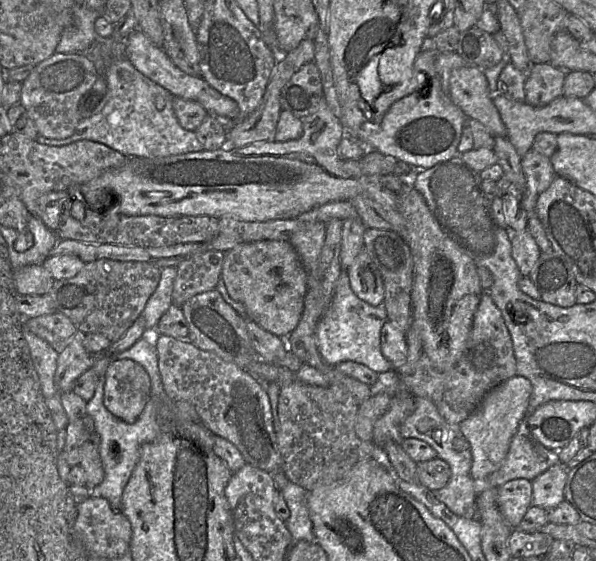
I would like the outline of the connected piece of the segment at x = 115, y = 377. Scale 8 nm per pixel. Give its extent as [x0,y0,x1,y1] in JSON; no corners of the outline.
[103,359,150,423]

